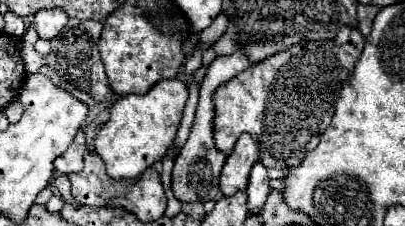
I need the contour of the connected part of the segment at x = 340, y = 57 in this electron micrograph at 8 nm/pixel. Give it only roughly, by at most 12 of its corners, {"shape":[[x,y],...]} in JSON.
{"shape":[[359,29],[295,45],[215,93],[215,147],[251,133],[291,169],[329,127]]}

